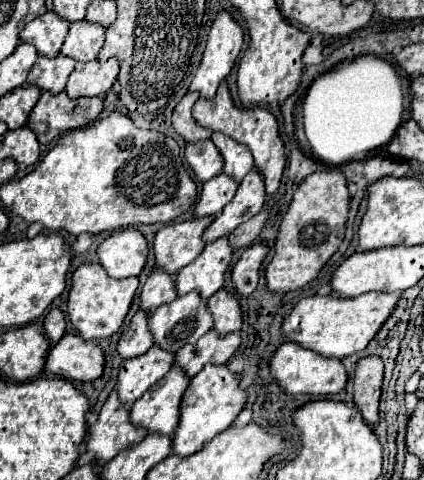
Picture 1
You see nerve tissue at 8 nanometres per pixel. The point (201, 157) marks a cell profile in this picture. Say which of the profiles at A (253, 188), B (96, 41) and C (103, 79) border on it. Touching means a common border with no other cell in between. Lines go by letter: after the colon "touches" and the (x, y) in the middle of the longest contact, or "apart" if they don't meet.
A: apart
B: apart
C: apart

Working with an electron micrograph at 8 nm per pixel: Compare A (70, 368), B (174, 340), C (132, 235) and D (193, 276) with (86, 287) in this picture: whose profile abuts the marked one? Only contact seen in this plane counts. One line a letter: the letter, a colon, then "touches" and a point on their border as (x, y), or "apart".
A: touches (82, 337)
B: apart
C: touches (113, 276)
D: apart

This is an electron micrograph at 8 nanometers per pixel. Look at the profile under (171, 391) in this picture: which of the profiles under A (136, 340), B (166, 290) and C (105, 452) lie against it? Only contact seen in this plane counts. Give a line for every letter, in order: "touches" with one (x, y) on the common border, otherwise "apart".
A: apart
B: apart
C: touches (134, 423)

